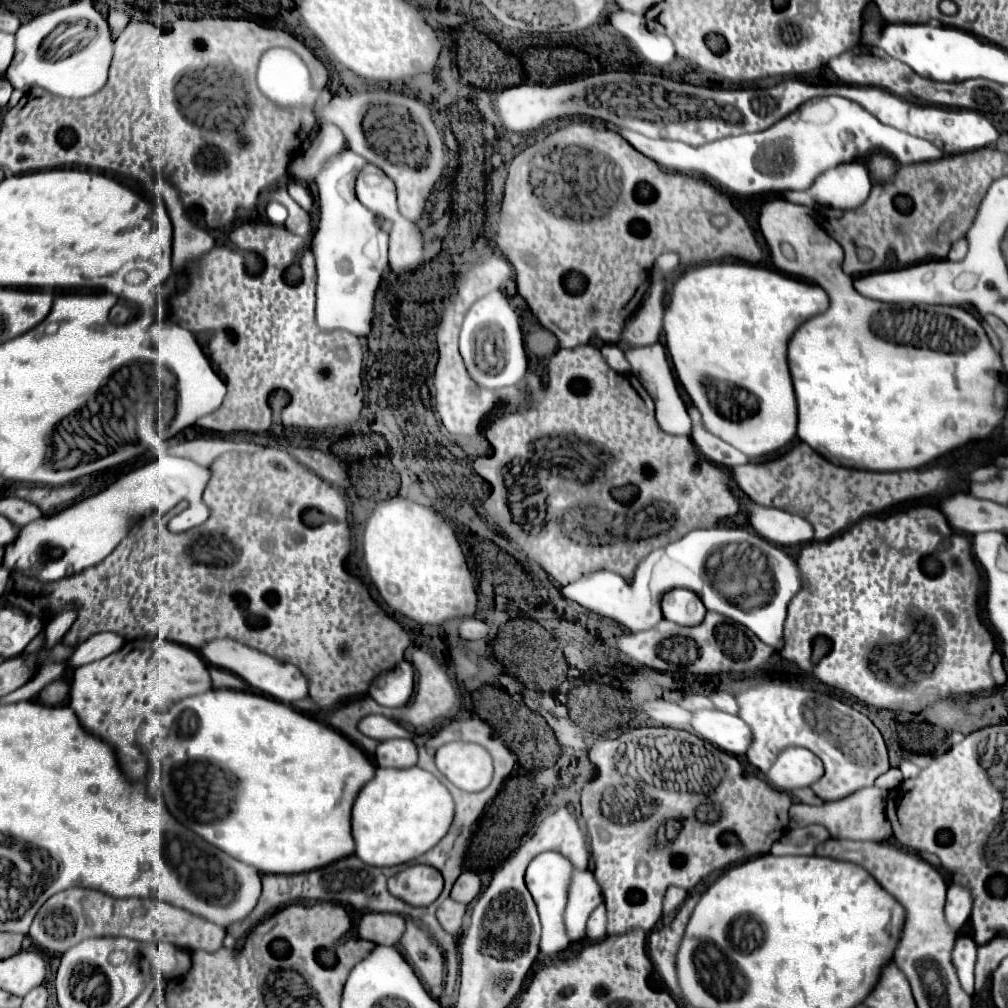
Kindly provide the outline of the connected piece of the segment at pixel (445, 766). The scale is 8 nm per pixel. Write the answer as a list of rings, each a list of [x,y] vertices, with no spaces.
[[[452,742],[438,748],[436,768],[464,792],[480,792],[492,780],[492,758],[478,744]]]

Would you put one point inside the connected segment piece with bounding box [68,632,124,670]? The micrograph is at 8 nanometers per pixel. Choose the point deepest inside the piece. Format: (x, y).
(100, 645)

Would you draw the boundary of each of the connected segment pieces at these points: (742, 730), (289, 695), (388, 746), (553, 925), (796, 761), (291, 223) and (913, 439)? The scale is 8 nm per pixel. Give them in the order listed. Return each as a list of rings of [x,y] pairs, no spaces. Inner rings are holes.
[[[720,710],[694,712],[690,726],[692,734],[734,756],[744,754],[752,740],[752,732],[744,724],[744,720]]]
[[[222,638],[222,640],[210,642],[208,646],[202,648],[202,654],[204,654],[204,658],[206,658],[212,666],[224,668],[224,670],[228,670],[228,672],[240,676],[240,678],[246,680],[252,688],[256,688],[256,690],[260,690],[262,694],[266,694],[266,696],[270,696],[270,698],[274,698],[274,700],[280,700],[280,702],[284,702],[284,704],[290,704],[290,702],[294,702],[294,700],[300,700],[300,698],[304,698],[306,692],[308,692],[308,682],[306,682],[306,678],[302,676],[302,672],[300,672],[296,666],[284,664],[284,662],[280,662],[280,660],[268,656],[268,654],[262,654],[262,652],[258,652],[258,650],[254,650],[254,648],[248,648],[248,646],[240,644],[240,642],[234,642],[234,640],[230,640],[230,638]]]
[[[390,738],[382,740],[374,754],[378,766],[382,768],[408,768],[414,766],[418,760],[418,750],[412,740],[404,738]]]
[[[542,852],[526,868],[526,886],[538,906],[538,914],[540,914],[540,922],[542,922],[540,950],[550,956],[556,952],[562,952],[570,946],[568,936],[564,936],[564,922],[562,922],[570,872],[572,872],[572,864],[564,856],[560,856],[558,852]]]
[[[786,748],[778,754],[772,768],[764,774],[766,782],[782,792],[810,786],[824,774],[822,762],[806,748]]]
[[[280,187],[270,196],[270,200],[278,200],[288,208],[289,216],[285,227],[299,236],[309,236],[312,233],[311,218],[288,194],[287,187]],[[279,190],[279,192],[278,192]]]
[[[774,198],[770,202],[766,202],[762,208],[760,208],[760,230],[770,246],[770,254],[772,254],[772,260],[776,264],[778,270],[786,272],[786,274],[792,274],[792,276],[802,276],[806,280],[814,280],[818,286],[822,286],[828,296],[830,296],[830,308],[824,312],[824,314],[818,314],[818,316],[812,316],[810,320],[806,320],[792,336],[792,340],[788,342],[788,368],[790,368],[790,374],[792,374],[792,384],[794,384],[794,392],[796,392],[796,400],[798,400],[798,438],[802,442],[806,442],[810,448],[814,448],[816,452],[820,452],[824,458],[832,460],[832,463],[841,465],[848,468],[864,468],[864,470],[908,470],[908,468],[922,468],[926,466],[928,462],[940,458],[942,454],[950,452],[952,448],[960,448],[964,444],[968,444],[970,440],[982,440],[986,438],[1002,420],[1004,416],[1004,410],[994,410],[992,406],[992,400],[994,400],[994,386],[996,382],[1000,382],[998,376],[1004,374],[1004,368],[1002,368],[1002,362],[1000,362],[1000,354],[994,352],[994,348],[990,346],[988,342],[988,336],[982,328],[982,324],[976,320],[976,326],[970,326],[968,330],[972,330],[972,342],[970,342],[970,348],[966,352],[940,352],[940,350],[932,350],[932,348],[914,348],[914,346],[898,346],[898,344],[892,344],[892,342],[886,342],[882,338],[878,338],[876,334],[872,334],[870,330],[870,316],[872,312],[878,312],[882,308],[882,302],[876,302],[876,300],[870,300],[870,298],[864,298],[862,294],[858,294],[854,290],[852,284],[852,278],[846,276],[842,272],[842,248],[840,244],[830,238],[814,220],[814,210],[812,208],[806,208],[806,206],[800,206],[800,204],[792,204],[784,198]]]

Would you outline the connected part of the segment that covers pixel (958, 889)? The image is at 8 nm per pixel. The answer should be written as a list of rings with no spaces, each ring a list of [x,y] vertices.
[[[950,886],[944,914],[946,914],[948,926],[954,932],[958,932],[964,926],[964,922],[970,916],[970,910],[972,910],[972,896],[970,896],[970,892],[966,888],[962,888],[962,886]]]

